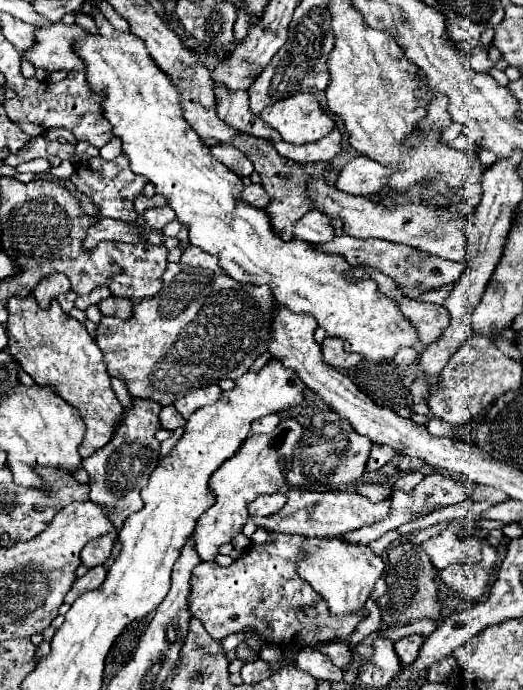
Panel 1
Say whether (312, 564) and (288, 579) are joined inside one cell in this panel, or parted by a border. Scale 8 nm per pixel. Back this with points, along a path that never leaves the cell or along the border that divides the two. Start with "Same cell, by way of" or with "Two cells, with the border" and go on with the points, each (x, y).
Two cells, with the border (302, 548), (302, 552), (305, 555), (297, 563), (296, 570), (299, 577), (307, 581), (308, 586), (312, 588)

